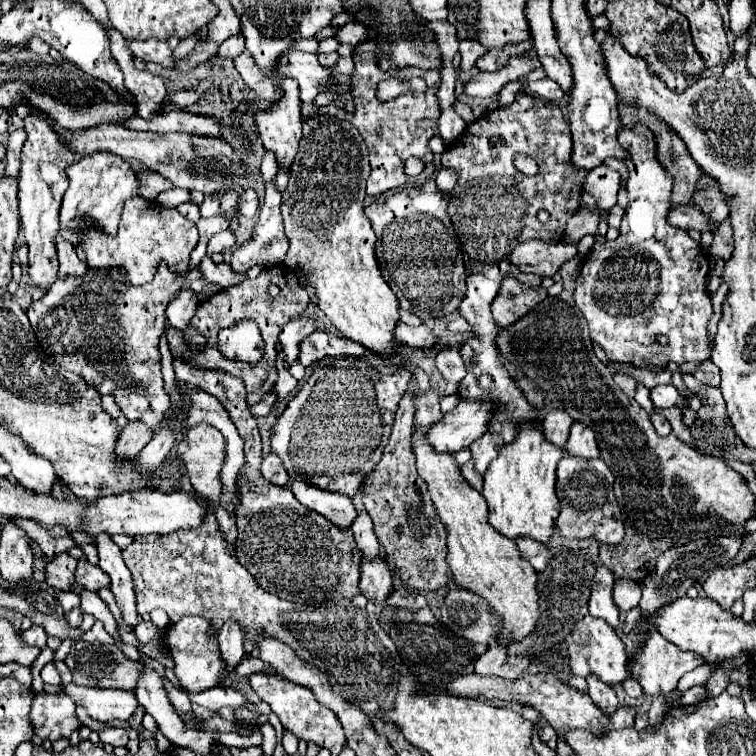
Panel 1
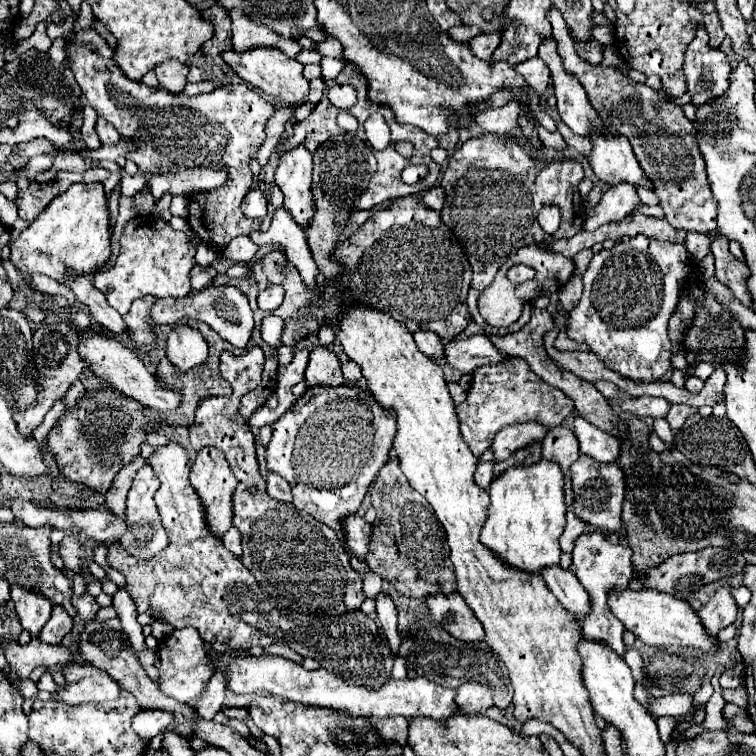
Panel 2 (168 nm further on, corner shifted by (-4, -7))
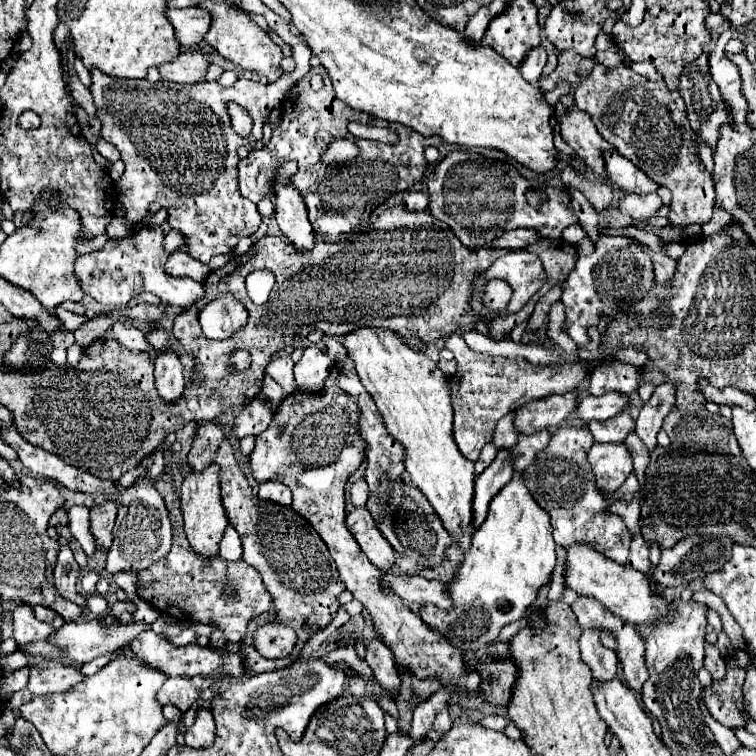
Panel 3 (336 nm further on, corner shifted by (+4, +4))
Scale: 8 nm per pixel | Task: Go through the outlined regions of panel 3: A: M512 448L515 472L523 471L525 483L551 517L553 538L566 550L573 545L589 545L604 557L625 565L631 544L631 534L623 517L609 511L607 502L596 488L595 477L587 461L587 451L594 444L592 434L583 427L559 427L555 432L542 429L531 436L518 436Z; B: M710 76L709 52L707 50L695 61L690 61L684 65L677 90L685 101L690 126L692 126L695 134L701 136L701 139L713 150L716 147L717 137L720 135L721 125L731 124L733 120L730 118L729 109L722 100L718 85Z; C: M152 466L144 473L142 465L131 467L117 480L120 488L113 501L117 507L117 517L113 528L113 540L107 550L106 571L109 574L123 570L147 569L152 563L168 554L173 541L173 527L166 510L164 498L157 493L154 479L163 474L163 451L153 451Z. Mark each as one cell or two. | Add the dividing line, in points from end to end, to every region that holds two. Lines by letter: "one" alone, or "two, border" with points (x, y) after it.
A: two, border (552, 433), (547, 446), (523, 472)
B: one
C: two, border (144, 473), (130, 485), (120, 489)

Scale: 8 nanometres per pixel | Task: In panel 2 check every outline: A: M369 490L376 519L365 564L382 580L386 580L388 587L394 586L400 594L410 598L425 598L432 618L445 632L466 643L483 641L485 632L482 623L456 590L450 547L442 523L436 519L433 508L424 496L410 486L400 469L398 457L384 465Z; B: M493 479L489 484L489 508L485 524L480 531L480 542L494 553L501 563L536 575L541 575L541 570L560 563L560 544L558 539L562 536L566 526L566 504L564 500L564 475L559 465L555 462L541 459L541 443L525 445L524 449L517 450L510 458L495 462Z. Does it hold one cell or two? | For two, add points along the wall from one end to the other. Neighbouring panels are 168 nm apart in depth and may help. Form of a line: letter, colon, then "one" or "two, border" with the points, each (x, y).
A: two, border (456, 590), (446, 593), (431, 593), (425, 598)
B: two, border (541, 459), (530, 464), (514, 464), (494, 478)

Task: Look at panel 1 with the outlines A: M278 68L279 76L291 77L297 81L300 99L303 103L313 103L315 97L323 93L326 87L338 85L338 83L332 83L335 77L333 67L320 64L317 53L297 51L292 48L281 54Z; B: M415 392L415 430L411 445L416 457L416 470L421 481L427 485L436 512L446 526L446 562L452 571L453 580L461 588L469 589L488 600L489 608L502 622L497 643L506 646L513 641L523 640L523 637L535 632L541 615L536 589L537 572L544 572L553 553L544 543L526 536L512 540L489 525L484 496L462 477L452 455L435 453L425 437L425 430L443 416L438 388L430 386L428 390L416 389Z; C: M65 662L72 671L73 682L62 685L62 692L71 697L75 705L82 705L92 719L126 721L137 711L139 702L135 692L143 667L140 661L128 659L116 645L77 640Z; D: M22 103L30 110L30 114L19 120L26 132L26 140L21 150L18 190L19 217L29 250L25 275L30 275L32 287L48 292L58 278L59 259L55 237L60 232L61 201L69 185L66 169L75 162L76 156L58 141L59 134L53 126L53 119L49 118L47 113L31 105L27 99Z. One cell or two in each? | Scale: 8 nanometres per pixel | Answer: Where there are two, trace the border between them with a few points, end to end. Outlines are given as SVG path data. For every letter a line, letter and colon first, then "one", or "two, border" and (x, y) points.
A: one
B: two, border (515, 540), (514, 542), (520, 555), (537, 571)
C: two, border (73, 682), (84, 686), (120, 688), (134, 692)
D: one

